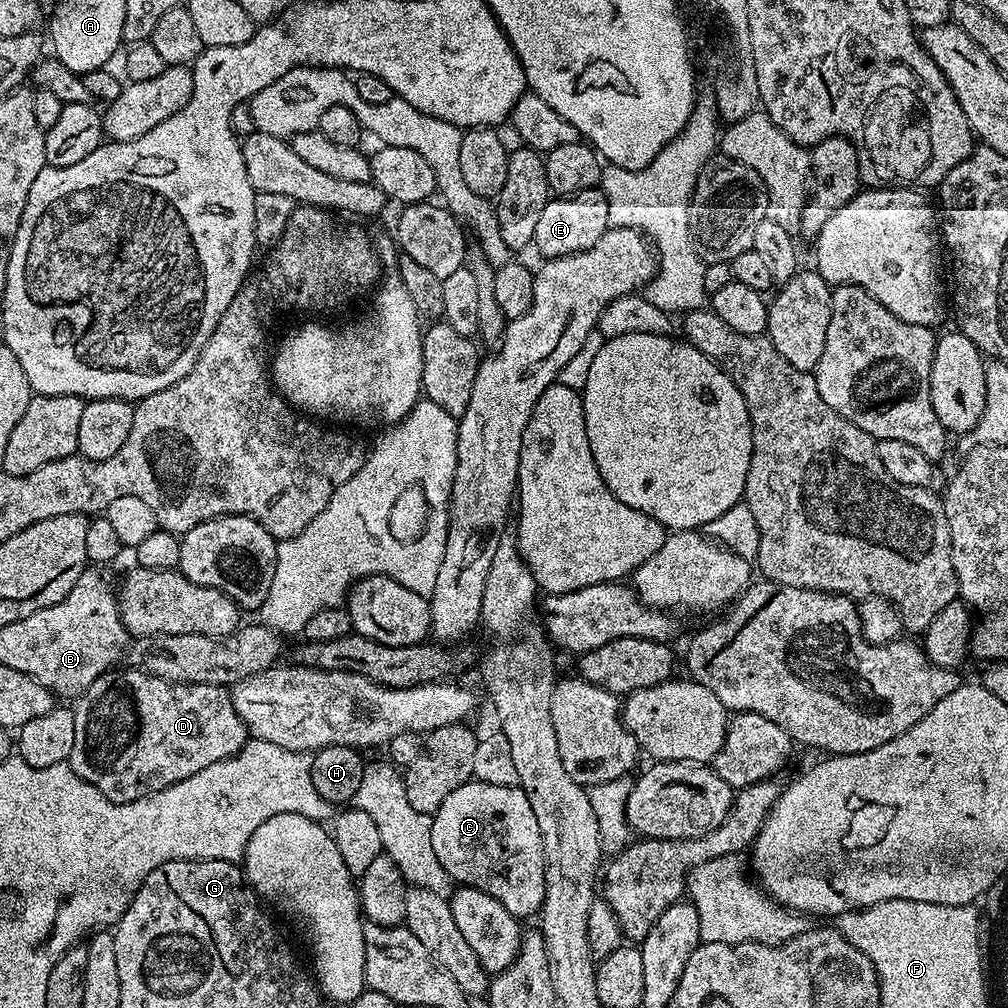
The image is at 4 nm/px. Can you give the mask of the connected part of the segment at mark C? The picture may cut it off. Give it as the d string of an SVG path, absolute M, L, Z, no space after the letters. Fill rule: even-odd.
M471 779L458 786L454 794L446 797L446 802L438 806L432 816L430 842L434 842L434 854L446 870L446 874L457 885L466 888L477 888L490 898L498 898L510 914L518 918L535 917L544 901L544 851L542 834L538 834L538 821L530 807L530 798L517 786L490 786L490 782Z

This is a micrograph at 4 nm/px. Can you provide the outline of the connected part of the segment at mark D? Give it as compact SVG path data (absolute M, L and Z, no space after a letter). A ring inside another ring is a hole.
M109 670L103 676L98 677L75 701L74 750L70 750L70 758L67 761L72 765L74 774L78 774L78 778L94 785L107 800L112 800L115 804L125 804L131 800L142 800L144 797L152 795L153 792L161 792L163 788L169 788L171 784L177 784L179 780L190 778L190 774L198 774L198 770L206 770L206 766L214 766L214 762L222 762L226 758L238 754L238 750L242 750L245 740L249 739L248 730L245 728L242 718L238 718L238 712L234 710L232 694L227 687L219 688L209 684L171 684L145 672L116 671Z

